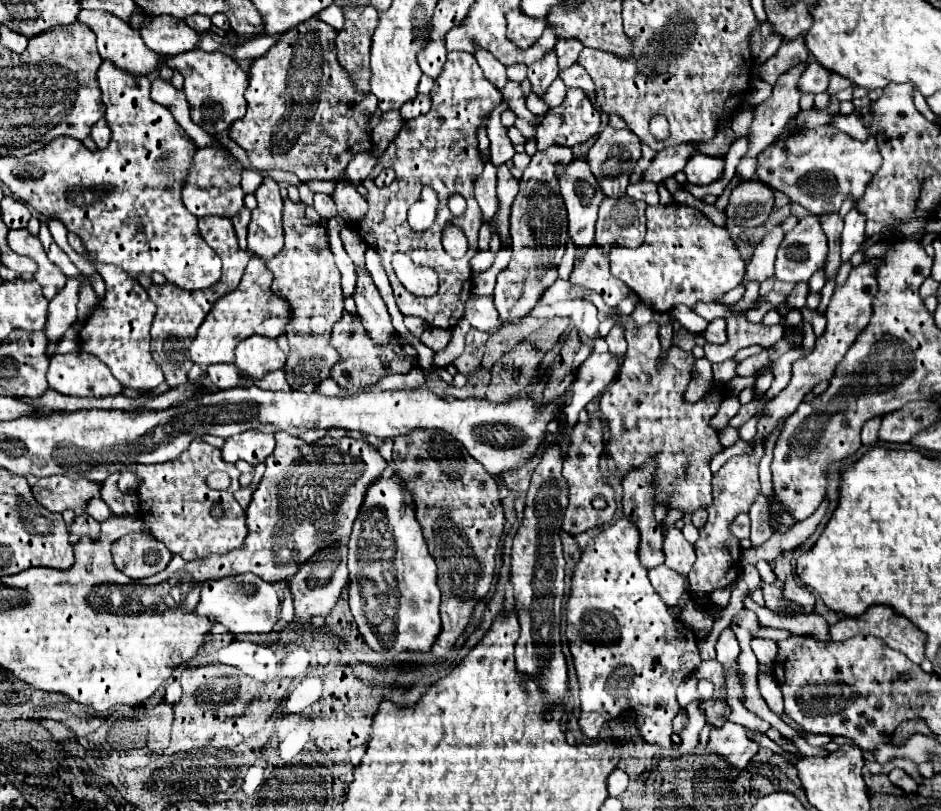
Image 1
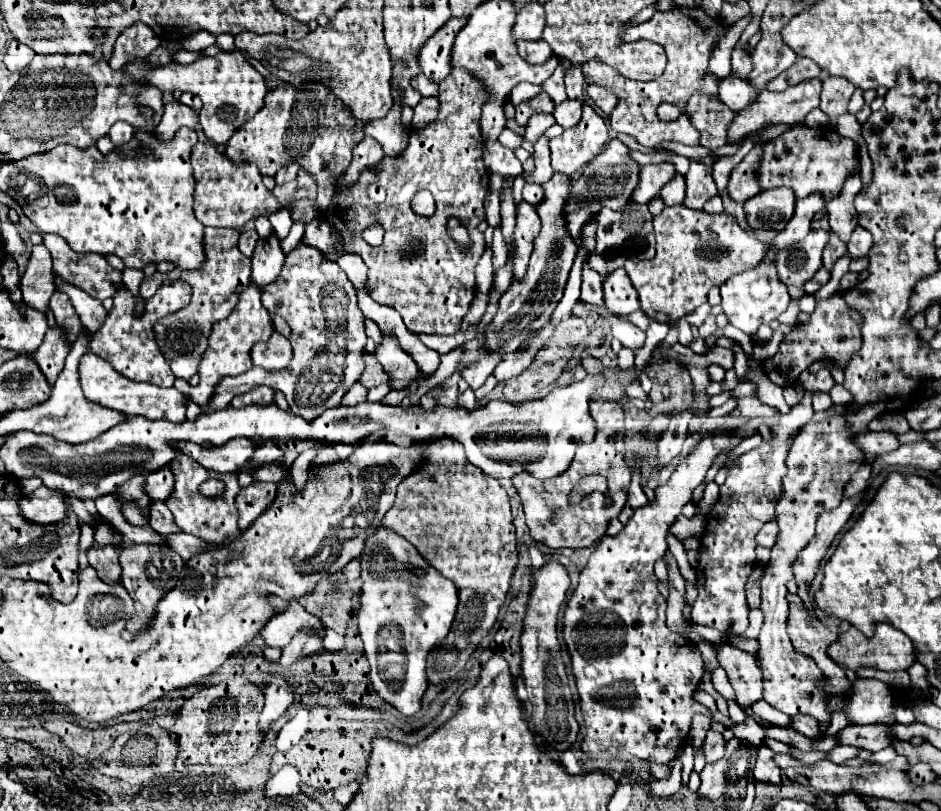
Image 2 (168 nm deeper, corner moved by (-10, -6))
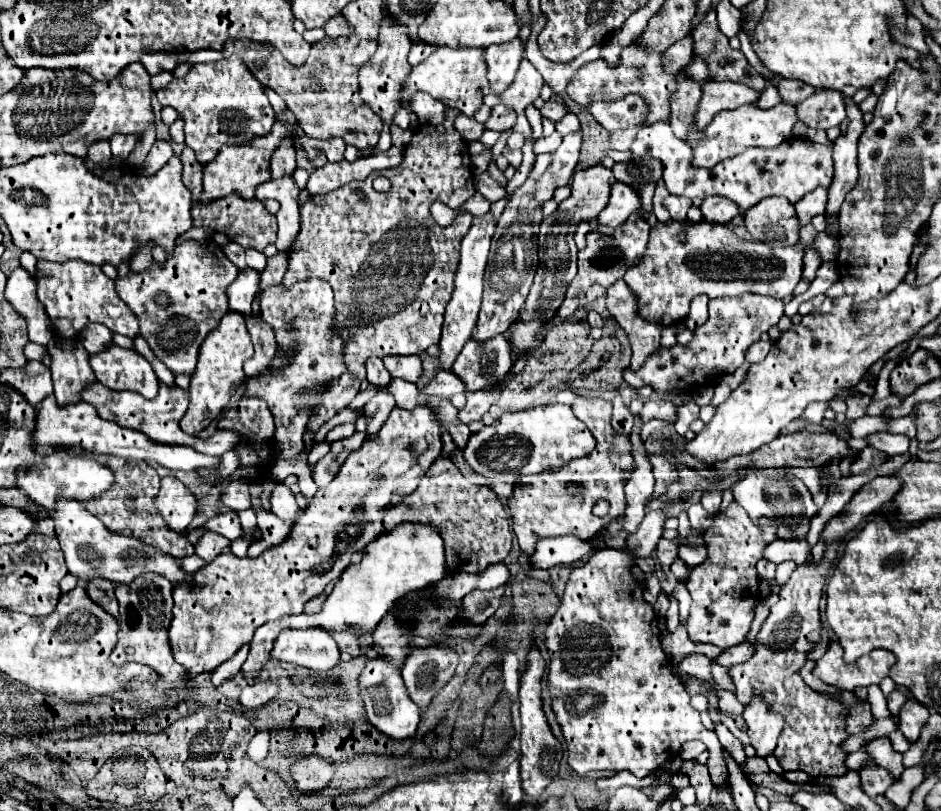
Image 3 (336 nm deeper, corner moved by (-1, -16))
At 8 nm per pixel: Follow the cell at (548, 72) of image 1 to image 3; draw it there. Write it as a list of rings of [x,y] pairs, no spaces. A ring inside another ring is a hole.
[[[496,104],[490,110],[490,118],[484,122],[486,130],[494,132],[504,132],[516,124],[516,112],[504,104]]]

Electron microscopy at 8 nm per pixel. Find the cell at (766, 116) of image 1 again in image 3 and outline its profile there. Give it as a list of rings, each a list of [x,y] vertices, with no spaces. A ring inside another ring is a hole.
[[[720,196],[706,198],[702,202],[700,210],[702,210],[702,220],[708,224],[714,224],[714,226],[716,224],[728,224],[740,212],[732,200],[726,200]]]

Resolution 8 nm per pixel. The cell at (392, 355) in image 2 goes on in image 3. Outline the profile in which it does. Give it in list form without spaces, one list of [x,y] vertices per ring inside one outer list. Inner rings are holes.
[[[380,388],[378,394],[362,408],[362,416],[366,418],[366,436],[374,436],[376,432],[380,432],[394,406],[394,396],[386,388]]]

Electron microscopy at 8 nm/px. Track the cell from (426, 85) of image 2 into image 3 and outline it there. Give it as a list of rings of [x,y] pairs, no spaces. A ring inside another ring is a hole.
[[[414,94],[414,112],[418,122],[424,124],[440,124],[446,118],[446,106],[434,100],[430,94]]]

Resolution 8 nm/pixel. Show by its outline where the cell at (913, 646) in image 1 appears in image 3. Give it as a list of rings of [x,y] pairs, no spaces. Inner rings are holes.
[[[830,642],[826,654],[816,662],[812,674],[816,674],[824,684],[838,690],[854,690],[858,686],[880,684],[890,668],[894,666],[894,654],[886,650],[872,650],[858,658],[856,664],[848,664],[842,658],[842,646]]]

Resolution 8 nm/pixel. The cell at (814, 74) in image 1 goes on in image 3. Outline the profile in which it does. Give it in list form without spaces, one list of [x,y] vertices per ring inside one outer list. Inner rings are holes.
[[[744,104],[736,110],[724,110],[714,116],[714,120],[704,130],[704,138],[700,144],[692,146],[692,166],[694,168],[714,168],[720,160],[732,158],[736,154],[742,154],[744,148],[750,146],[762,146],[762,148],[774,148],[782,144],[782,140],[792,138],[792,128],[798,122],[794,118],[794,106],[792,104],[778,104],[770,110],[762,110],[756,104]]]

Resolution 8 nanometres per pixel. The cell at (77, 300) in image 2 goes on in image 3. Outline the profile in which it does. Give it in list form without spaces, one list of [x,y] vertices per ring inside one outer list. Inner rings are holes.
[[[92,324],[92,326],[86,328],[86,332],[82,332],[80,340],[82,340],[82,346],[90,354],[98,354],[98,352],[106,350],[112,344],[112,332],[106,326]]]

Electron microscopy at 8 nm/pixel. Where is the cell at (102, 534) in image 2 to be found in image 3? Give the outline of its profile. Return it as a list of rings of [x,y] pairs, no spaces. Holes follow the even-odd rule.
[[[56,496],[56,504],[54,504],[54,510],[52,510],[52,520],[56,522],[56,536],[60,540],[64,556],[66,556],[68,574],[76,576],[78,580],[90,582],[94,578],[106,578],[114,584],[132,584],[132,580],[138,578],[140,574],[154,572],[154,574],[160,574],[160,576],[168,578],[174,586],[178,582],[184,582],[190,588],[194,586],[192,574],[184,572],[174,556],[162,554],[156,548],[146,546],[136,536],[124,536],[124,534],[110,532],[78,500]]]

